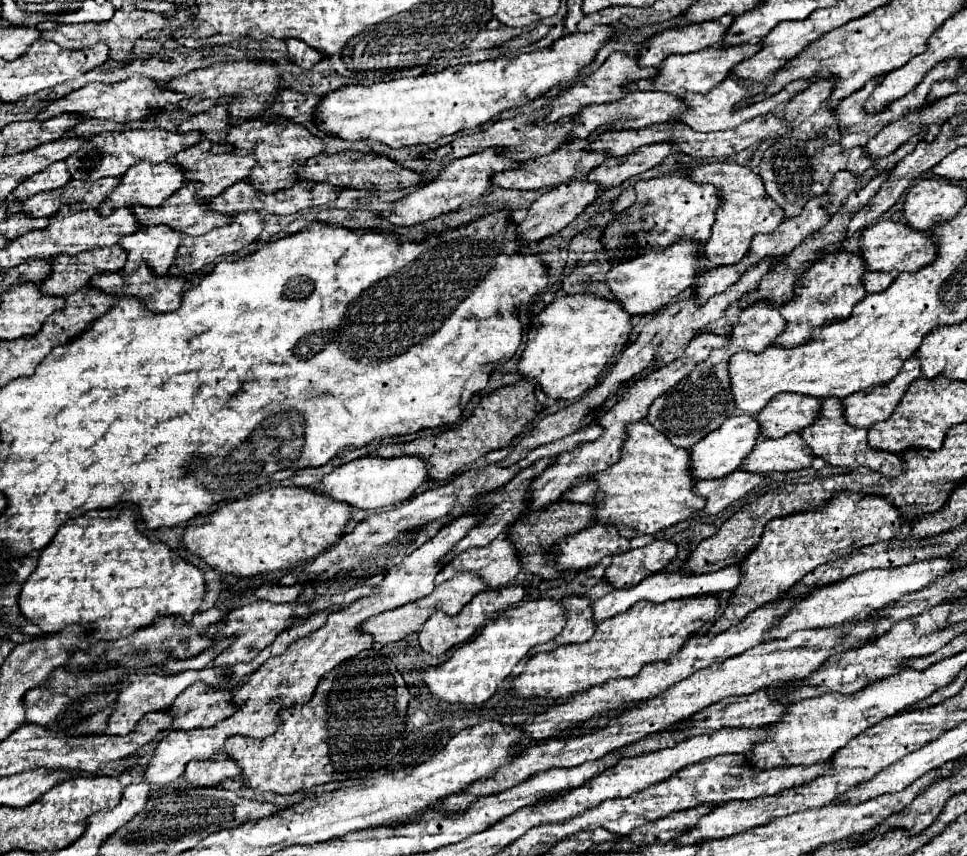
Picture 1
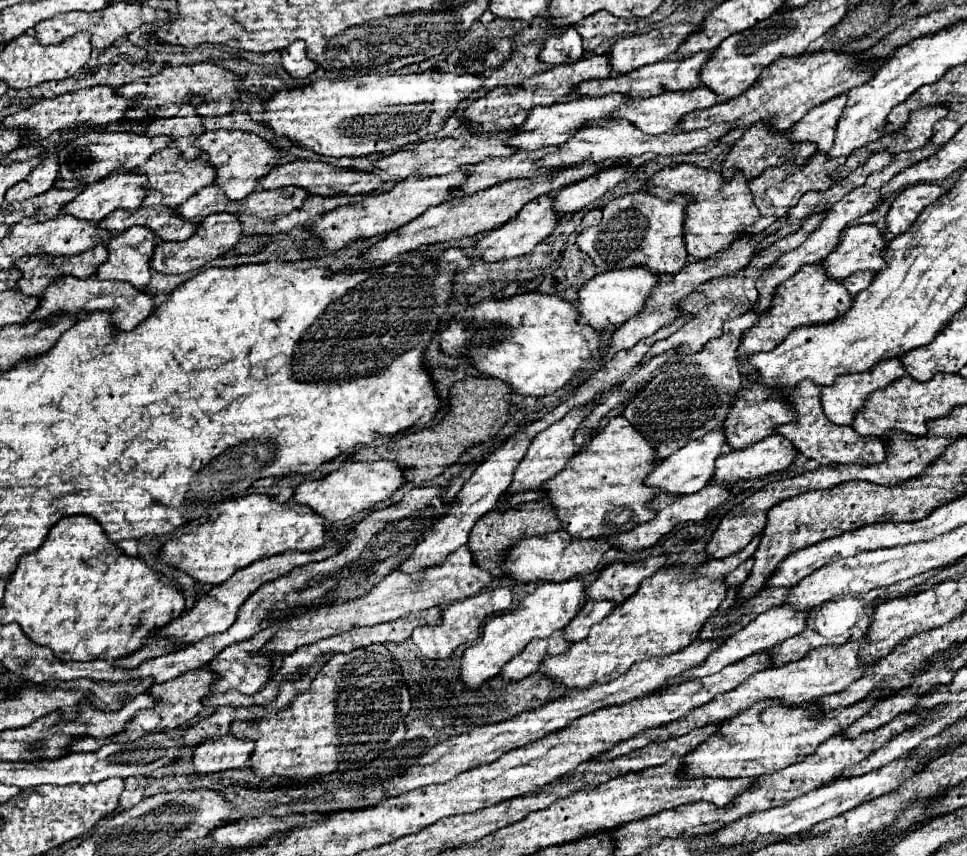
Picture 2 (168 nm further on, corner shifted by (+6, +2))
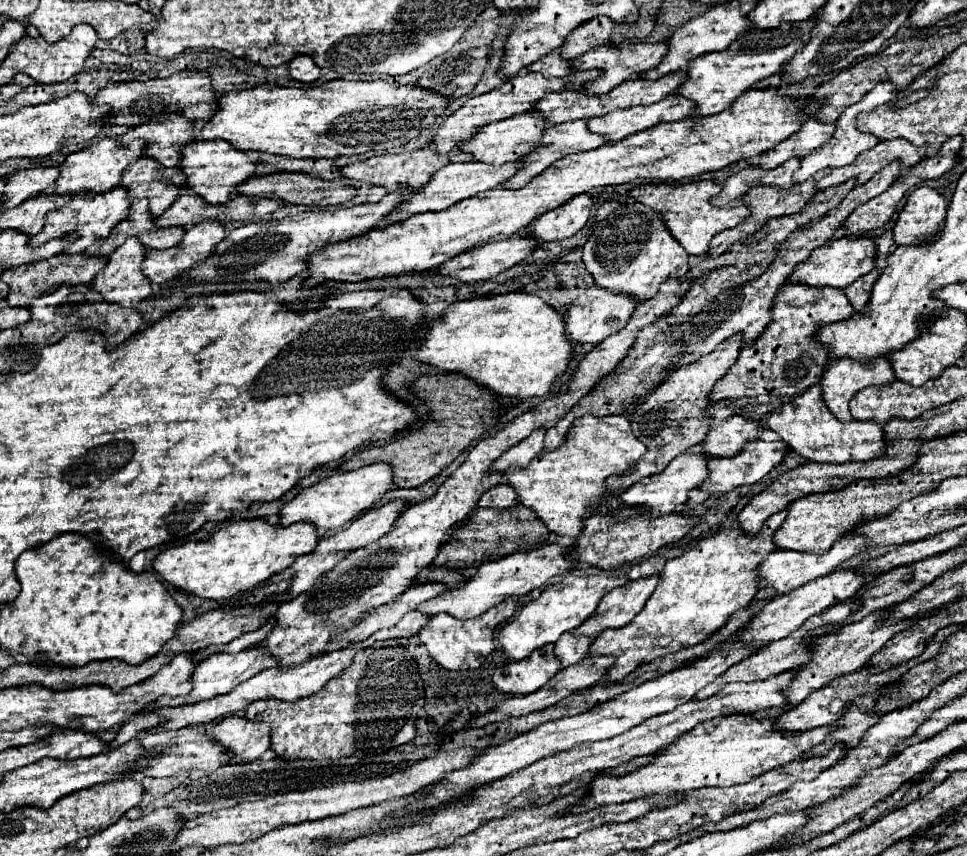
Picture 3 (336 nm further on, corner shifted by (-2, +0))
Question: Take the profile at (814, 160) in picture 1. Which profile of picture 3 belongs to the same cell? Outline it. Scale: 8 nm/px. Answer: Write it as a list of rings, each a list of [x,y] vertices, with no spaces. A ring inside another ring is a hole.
[[[816,181],[796,183],[796,185],[792,185],[790,189],[782,189],[782,187],[752,187],[752,189],[744,195],[744,203],[750,205],[752,215],[750,215],[748,219],[744,219],[738,227],[734,227],[734,229],[726,229],[726,231],[720,231],[718,235],[714,235],[714,239],[712,239],[712,243],[710,243],[710,257],[720,257],[720,255],[726,253],[734,243],[752,237],[756,231],[760,231],[760,229],[764,227],[764,223],[766,223],[770,217],[794,215],[794,213],[802,211],[802,209],[814,199],[816,193],[818,193],[818,189],[816,189]]]

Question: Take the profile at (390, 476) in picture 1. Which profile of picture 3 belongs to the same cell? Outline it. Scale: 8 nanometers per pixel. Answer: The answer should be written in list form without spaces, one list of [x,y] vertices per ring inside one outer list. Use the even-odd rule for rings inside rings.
[[[374,463],[358,471],[340,471],[302,489],[290,503],[284,505],[280,513],[280,523],[290,525],[296,521],[310,521],[316,527],[338,529],[356,519],[360,513],[372,509],[394,487],[396,485],[392,483],[392,467],[388,467],[388,463]]]

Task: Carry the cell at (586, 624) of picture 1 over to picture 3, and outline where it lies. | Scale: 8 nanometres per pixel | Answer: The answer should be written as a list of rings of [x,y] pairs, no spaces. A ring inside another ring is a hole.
[[[550,643],[548,647],[534,651],[528,659],[500,665],[492,675],[492,683],[502,693],[526,695],[540,689],[560,669],[562,663],[556,659],[554,645]]]

